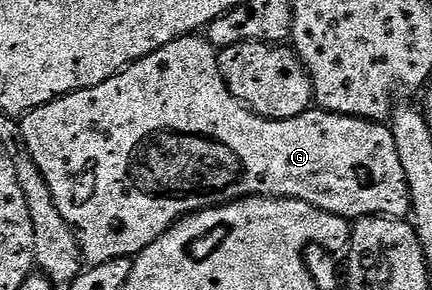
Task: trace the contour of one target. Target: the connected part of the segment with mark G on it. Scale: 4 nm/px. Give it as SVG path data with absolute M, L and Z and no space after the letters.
M197 34L186 35L183 39L177 39L156 49L148 57L130 64L100 85L92 85L88 89L80 89L70 95L53 99L48 105L21 116L20 124L24 141L28 145L28 153L32 155L37 168L43 174L60 216L64 217L64 221L76 232L82 258L90 265L138 255L144 249L148 249L148 245L152 245L152 241L159 239L169 227L173 227L182 216L192 215L195 211L203 211L209 207L222 207L226 203L235 203L237 199L251 197L299 199L304 201L307 207L327 211L330 215L339 215L342 219L351 221L367 219L370 215L386 215L390 219L406 219L410 215L408 181L405 180L403 166L400 165L393 134L385 122L337 115L321 109L311 109L300 117L291 119L265 119L264 116L250 110L230 92L220 73L218 51Z

